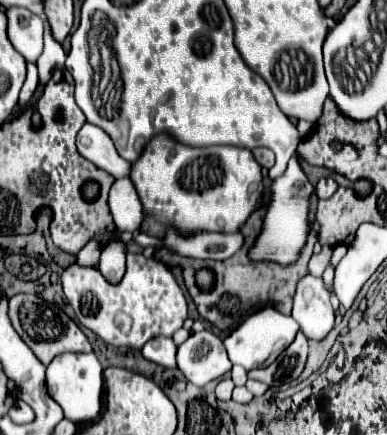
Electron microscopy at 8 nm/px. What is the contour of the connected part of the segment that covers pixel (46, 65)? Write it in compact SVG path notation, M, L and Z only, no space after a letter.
M45 25L45 47L41 57L37 59L37 67L39 67L39 83L45 85L55 69L63 69L65 67L65 51L61 47L61 43L57 39L53 39L51 27Z

